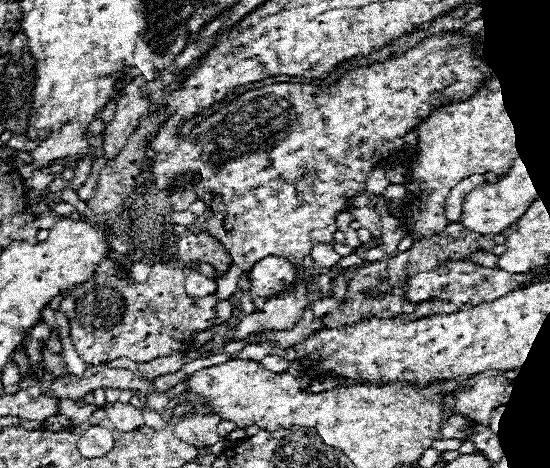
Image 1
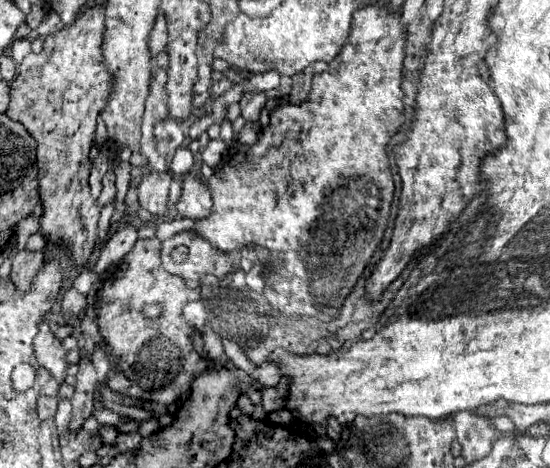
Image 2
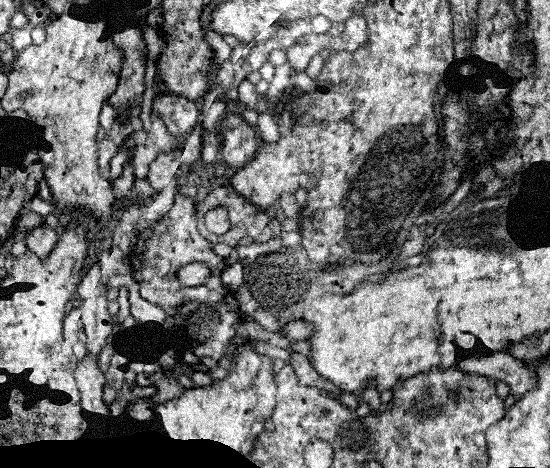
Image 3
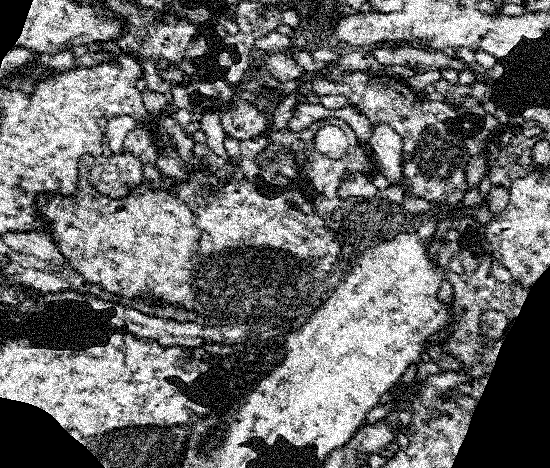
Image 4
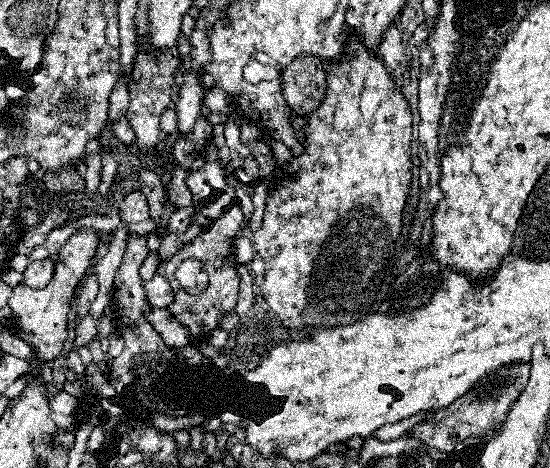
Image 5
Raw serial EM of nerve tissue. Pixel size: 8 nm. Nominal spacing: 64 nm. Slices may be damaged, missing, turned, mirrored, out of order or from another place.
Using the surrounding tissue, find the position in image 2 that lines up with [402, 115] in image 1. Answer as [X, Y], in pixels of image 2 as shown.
[342, 72]

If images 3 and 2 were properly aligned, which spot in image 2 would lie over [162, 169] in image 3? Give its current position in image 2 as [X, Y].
[145, 190]

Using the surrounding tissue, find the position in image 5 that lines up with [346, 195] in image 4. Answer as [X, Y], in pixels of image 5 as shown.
[234, 308]

